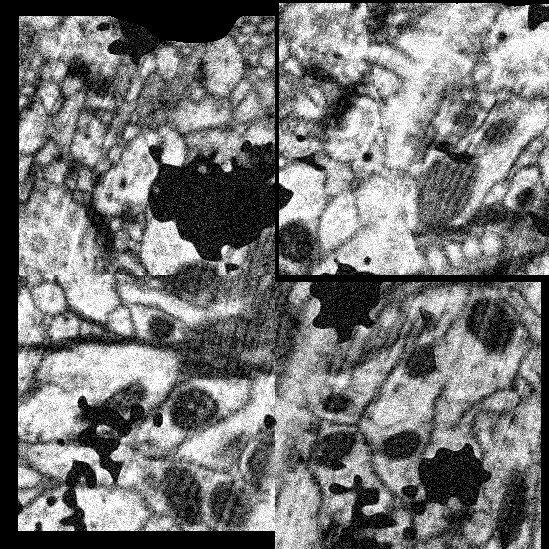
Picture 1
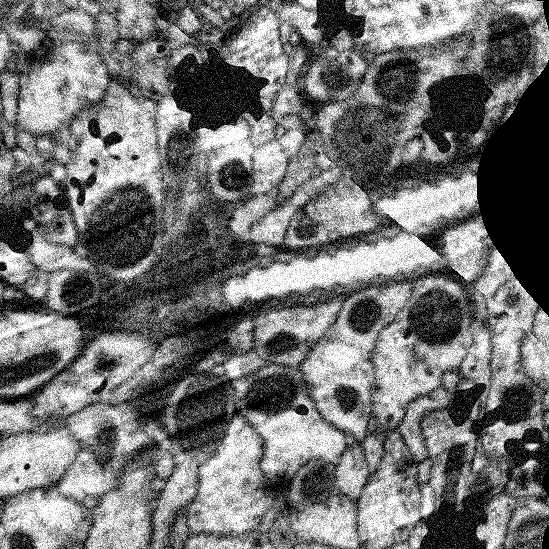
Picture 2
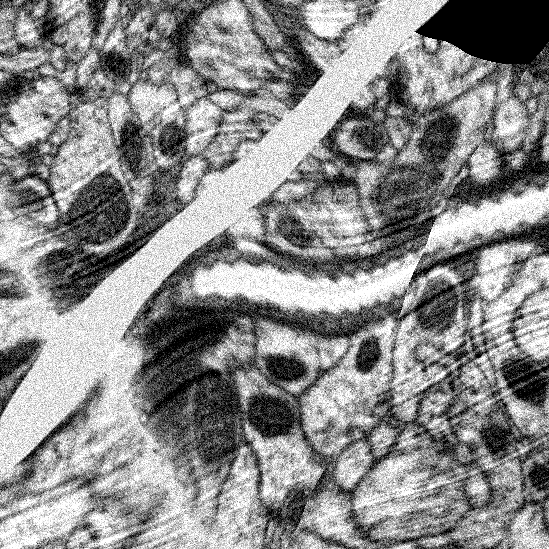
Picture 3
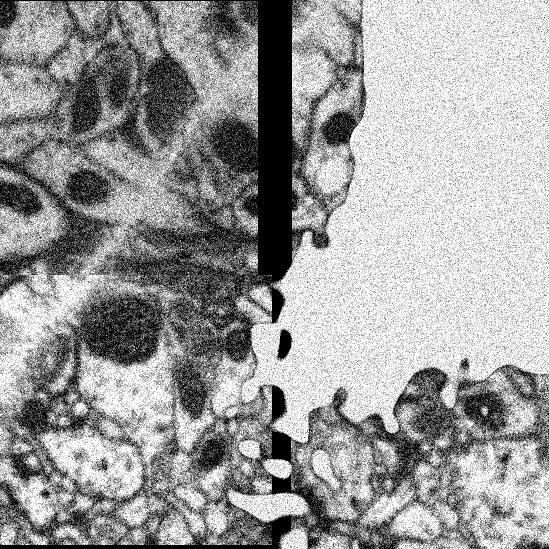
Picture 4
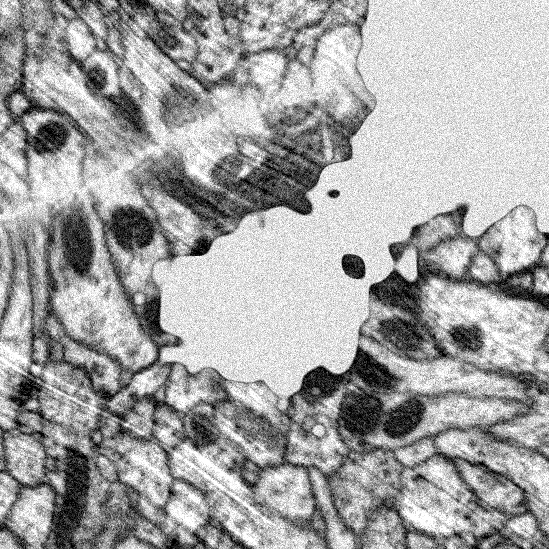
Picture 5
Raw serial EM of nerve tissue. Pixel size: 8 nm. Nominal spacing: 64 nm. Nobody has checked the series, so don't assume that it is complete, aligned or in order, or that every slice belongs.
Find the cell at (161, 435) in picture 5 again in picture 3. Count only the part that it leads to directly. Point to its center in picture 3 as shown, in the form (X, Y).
(353, 464)

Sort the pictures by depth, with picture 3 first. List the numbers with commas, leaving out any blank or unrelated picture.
3, 2, 4, 1, 5

